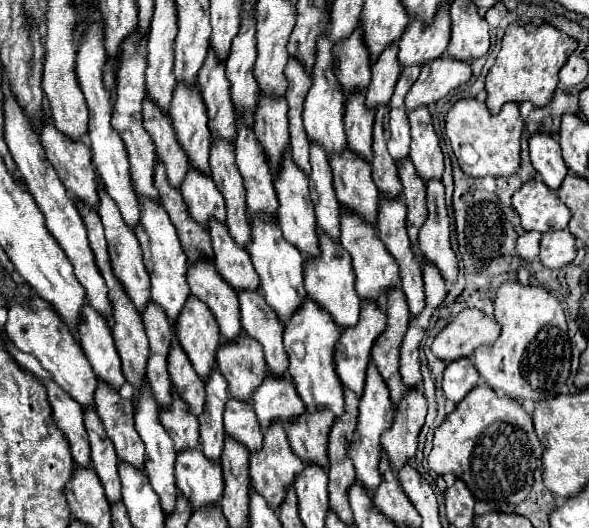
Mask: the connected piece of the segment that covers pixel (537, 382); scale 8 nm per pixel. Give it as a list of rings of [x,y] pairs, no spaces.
[[[504,282],[494,300],[494,316],[502,332],[492,346],[474,352],[474,366],[486,384],[512,400],[550,400],[570,376],[570,340],[560,302],[544,288]]]

